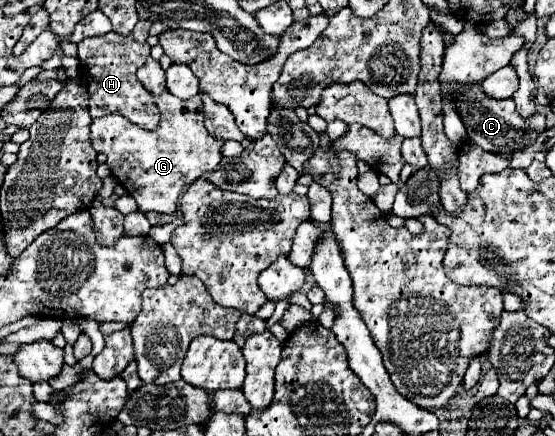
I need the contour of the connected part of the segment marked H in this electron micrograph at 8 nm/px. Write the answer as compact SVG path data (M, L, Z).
M141 20L129 36L117 36L115 32L109 32L105 36L85 38L79 44L79 62L81 62L79 70L81 70L81 80L87 84L91 118L119 112L125 118L129 118L133 124L145 130L157 128L159 124L157 104L135 76L137 68L145 64L151 50L151 46L147 44L149 28L151 28L151 22Z

